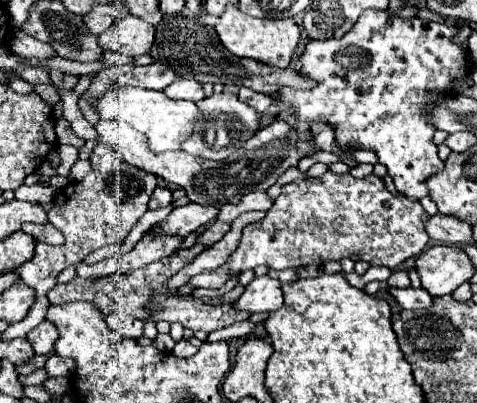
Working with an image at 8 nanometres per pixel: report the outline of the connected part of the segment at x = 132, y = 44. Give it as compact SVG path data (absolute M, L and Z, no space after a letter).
M125 16L97 38L103 50L115 50L135 58L151 50L155 40L155 28L145 20L139 20L135 16Z

